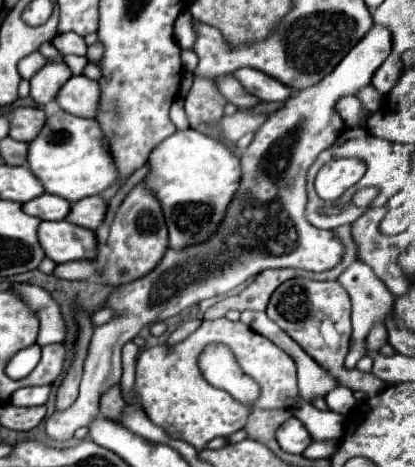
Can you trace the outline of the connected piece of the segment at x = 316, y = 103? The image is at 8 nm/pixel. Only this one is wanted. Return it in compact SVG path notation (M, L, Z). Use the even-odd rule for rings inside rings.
M374 24L374 28L346 54L338 68L318 84L294 92L280 110L268 116L252 144L242 152L242 184L238 196L234 196L234 204L230 204L222 228L218 228L218 236L214 236L210 244L202 244L202 248L186 248L186 252L174 252L168 248L156 270L140 280L120 286L110 296L108 306L116 310L118 316L112 322L94 328L76 402L68 410L54 412L46 420L46 434L52 440L70 440L78 428L90 426L100 414L98 402L102 394L116 386L122 376L122 346L146 324L166 320L204 298L222 296L268 268L324 272L342 260L342 240L332 230L314 228L304 216L306 172L318 154L330 148L344 130L344 122L336 112L336 102L342 96L354 96L368 86L390 52L390 32L384 26Z

